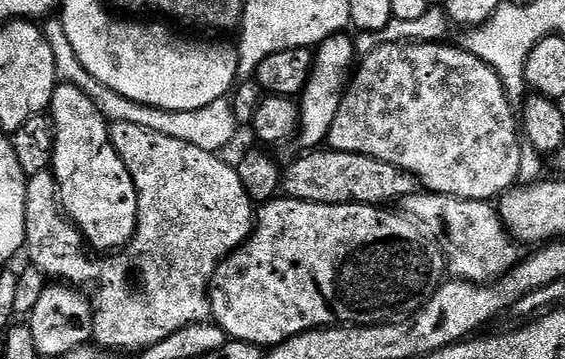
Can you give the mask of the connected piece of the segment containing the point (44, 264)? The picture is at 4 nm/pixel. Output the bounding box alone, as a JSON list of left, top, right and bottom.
[23,170,89,282]

